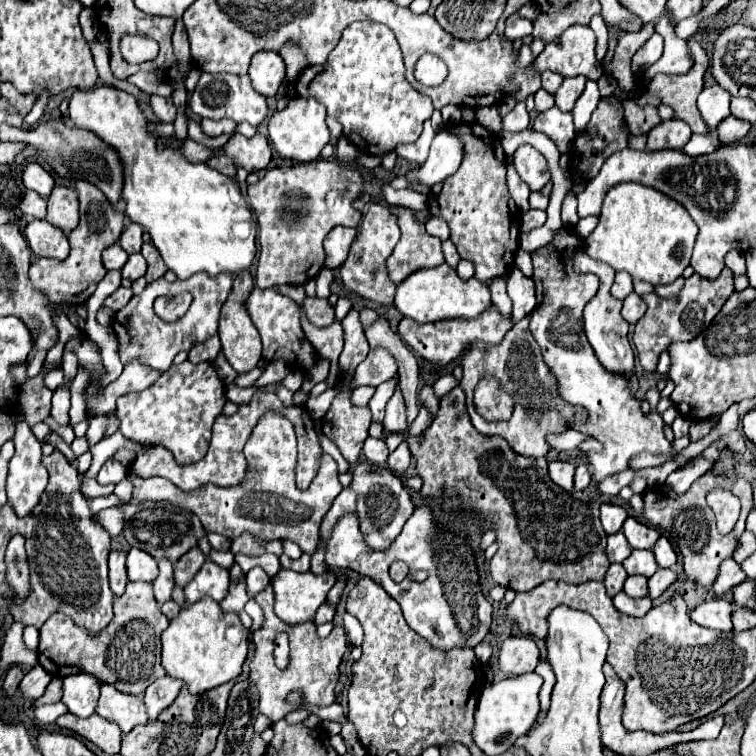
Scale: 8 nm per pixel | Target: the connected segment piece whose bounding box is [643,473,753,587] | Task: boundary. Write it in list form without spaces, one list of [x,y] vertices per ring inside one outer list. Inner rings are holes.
[[[705,473],[703,477],[699,477],[691,485],[691,489],[683,495],[673,493],[667,485],[653,485],[653,487],[645,489],[645,493],[643,493],[643,517],[651,525],[669,531],[669,535],[673,535],[677,539],[677,545],[679,545],[683,561],[685,561],[685,573],[689,579],[695,579],[695,583],[699,587],[711,587],[711,583],[715,583],[715,575],[719,573],[719,563],[733,555],[733,549],[737,547],[739,537],[745,531],[745,519],[747,519],[747,513],[751,511],[751,507],[753,507],[753,489],[745,479],[741,479],[741,477],[725,479],[725,477],[719,477],[713,473]],[[723,485],[731,485],[731,491],[741,499],[741,517],[729,535],[721,535],[717,531],[715,515],[706,502],[707,494],[715,487],[723,487]]]

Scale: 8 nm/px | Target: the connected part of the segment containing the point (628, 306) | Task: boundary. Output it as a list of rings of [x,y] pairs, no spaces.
[[[631,293],[623,299],[623,309],[621,309],[621,315],[627,323],[635,325],[647,311],[647,305],[643,303],[643,299],[637,295],[637,293]]]

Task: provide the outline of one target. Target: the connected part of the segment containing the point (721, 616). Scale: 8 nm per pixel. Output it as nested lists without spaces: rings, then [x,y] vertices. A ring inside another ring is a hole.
[[[713,599],[697,605],[689,615],[701,627],[715,629],[715,631],[733,631],[731,613],[733,613],[733,605],[729,601]]]

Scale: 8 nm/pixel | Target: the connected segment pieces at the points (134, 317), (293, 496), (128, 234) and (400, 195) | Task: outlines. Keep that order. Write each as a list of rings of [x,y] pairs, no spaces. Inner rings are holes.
[[[223,271],[215,277],[207,275],[207,273],[199,273],[193,275],[191,279],[177,279],[173,283],[167,283],[163,277],[157,281],[147,283],[147,287],[139,293],[133,295],[133,299],[127,303],[127,307],[123,307],[121,311],[115,313],[113,317],[113,331],[117,335],[119,341],[119,357],[123,365],[133,363],[135,359],[139,359],[143,365],[155,369],[155,371],[167,371],[173,363],[173,357],[179,351],[189,351],[191,345],[195,345],[201,339],[207,339],[211,335],[217,333],[217,321],[219,321],[219,313],[223,303],[227,301],[229,293],[233,289],[233,273]],[[189,291],[193,295],[193,303],[187,309],[185,317],[167,323],[161,317],[155,315],[153,311],[153,301],[161,295],[177,295],[177,293],[185,293]]]
[[[267,411],[255,425],[257,435],[249,437],[243,453],[248,467],[245,481],[237,487],[217,487],[203,485],[191,493],[179,491],[171,481],[161,477],[151,479],[135,479],[135,475],[127,475],[133,483],[133,497],[141,501],[167,501],[177,507],[183,507],[195,513],[205,531],[219,533],[229,541],[237,539],[245,531],[257,535],[263,541],[271,539],[289,539],[301,547],[303,553],[313,555],[321,541],[321,521],[331,509],[335,497],[341,493],[341,483],[337,479],[337,465],[329,455],[323,455],[323,463],[319,475],[311,483],[307,491],[299,491],[295,487],[294,471],[297,463],[297,437],[293,424],[279,411]]]
[[[129,223],[123,233],[121,233],[121,239],[119,239],[119,245],[127,251],[127,253],[139,253],[141,251],[141,245],[143,245],[143,227],[135,225],[135,223]]]
[[[386,184],[381,187],[381,193],[388,204],[399,205],[412,210],[423,210],[429,206],[427,196],[425,197],[425,195],[411,189],[396,190],[389,184]]]

